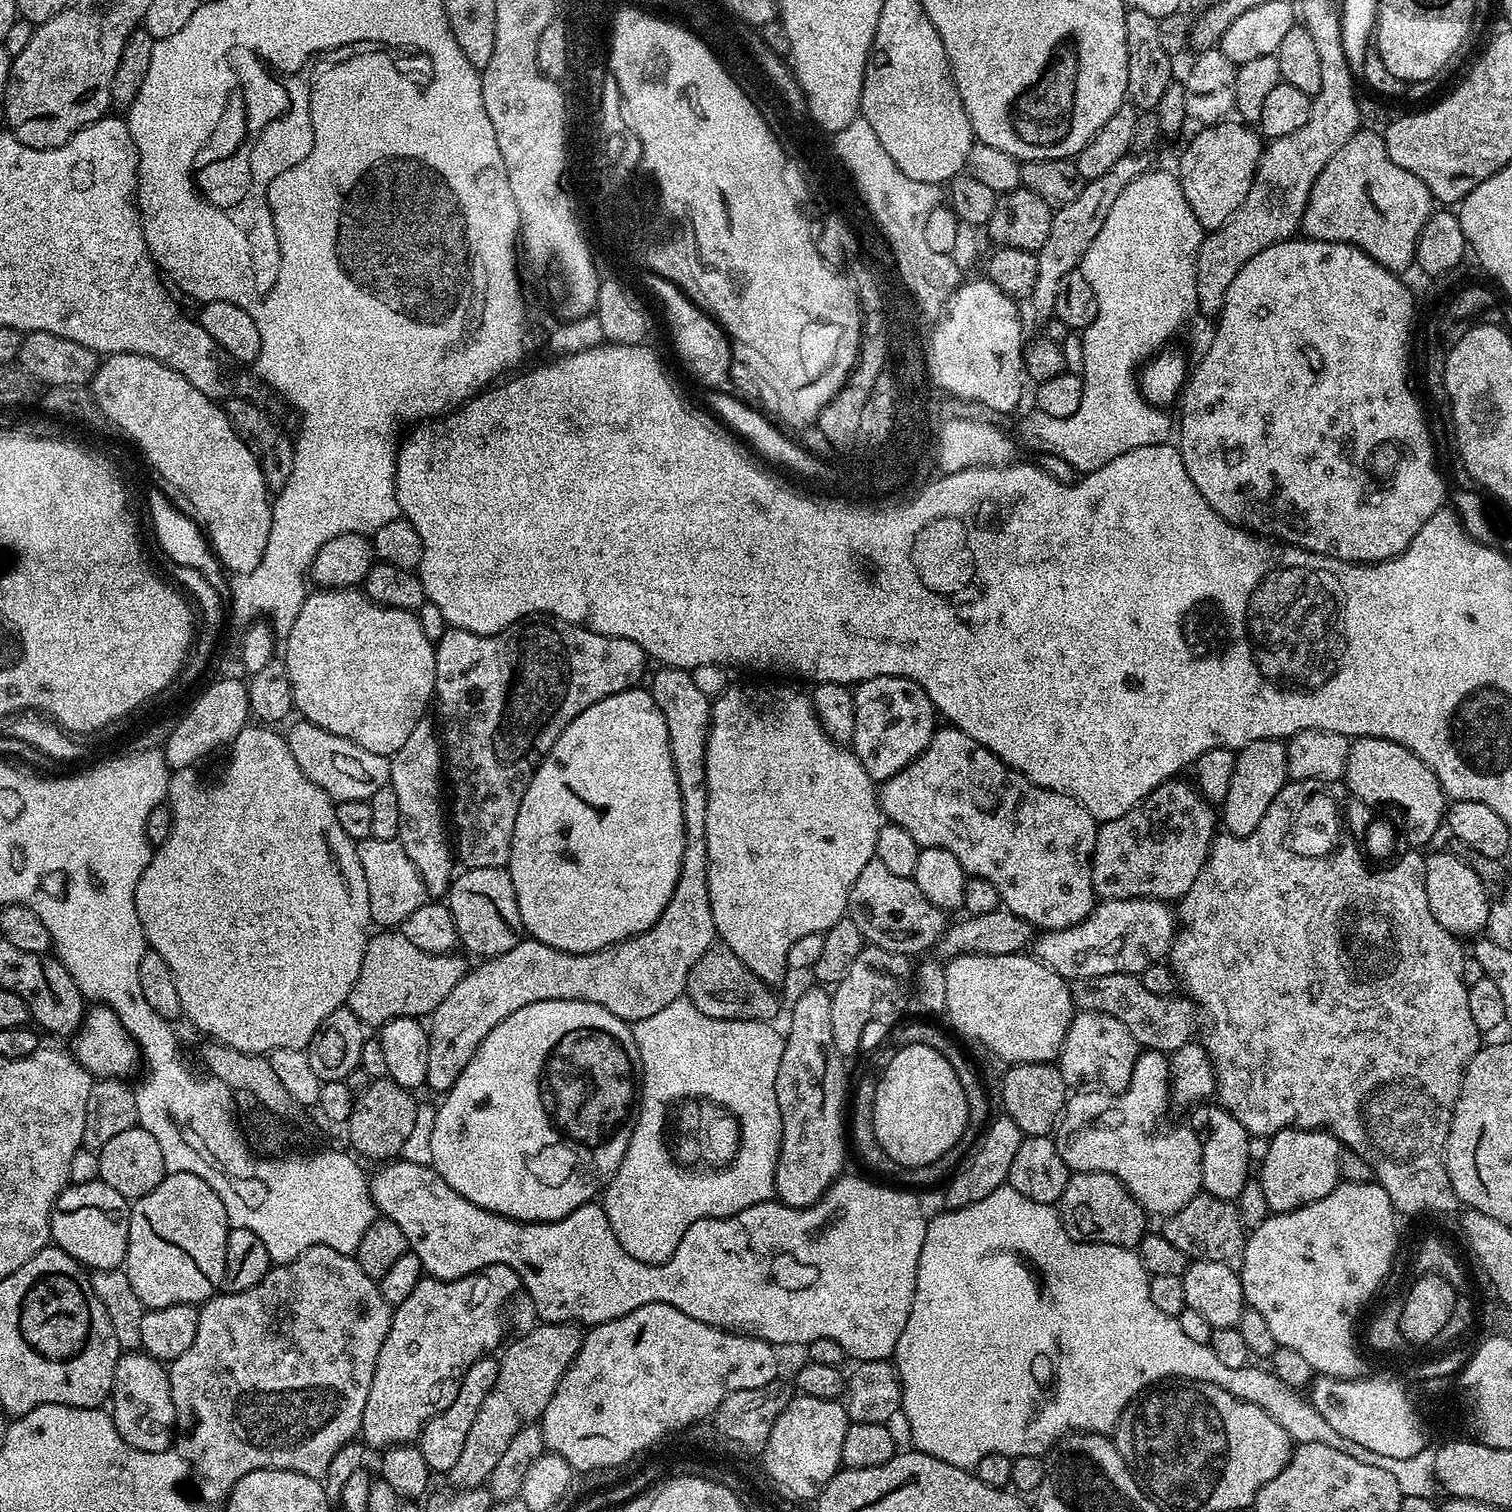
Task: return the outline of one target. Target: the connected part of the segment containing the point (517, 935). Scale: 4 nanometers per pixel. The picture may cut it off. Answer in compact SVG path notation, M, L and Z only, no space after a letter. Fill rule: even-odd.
M507 867L470 868L461 873L449 884L446 903L454 918L457 941L462 948L464 944L463 951L473 952L476 958L487 958L506 954L506 950L514 950L525 931L522 914L518 914L514 882Z

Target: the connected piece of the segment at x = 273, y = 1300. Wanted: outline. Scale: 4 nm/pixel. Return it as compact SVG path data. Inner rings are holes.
M310 1246L310 1250L306 1250L298 1258L294 1258L288 1264L278 1264L269 1268L266 1275L262 1278L262 1282L258 1282L258 1286L250 1286L250 1290L242 1290L241 1292L224 1292L212 1297L211 1300L204 1301L199 1305L198 1311L198 1334L194 1334L194 1342L190 1346L190 1350L186 1350L186 1354L182 1354L182 1358L171 1361L168 1368L168 1377L170 1378L170 1394L174 1398L174 1410L176 1411L176 1434L174 1437L175 1451L179 1452L180 1457L188 1463L188 1470L191 1479L194 1481L195 1495L206 1501L208 1504L219 1505L221 1502L227 1501L228 1496L234 1490L234 1486L242 1478L246 1478L246 1474L250 1474L254 1470L266 1470L267 1468L277 1468L278 1470L290 1470L298 1474L306 1474L307 1476L315 1476L323 1478L326 1470L330 1466L330 1462L334 1458L334 1454L338 1454L338 1450L342 1450L342 1446L353 1443L360 1436L360 1427L362 1426L362 1410L366 1410L366 1394L370 1394L370 1382L374 1382L374 1370L378 1362L378 1350L382 1350L382 1342L386 1342L388 1331L390 1330L390 1322L394 1311L393 1305L386 1302L386 1298L382 1298L380 1293L380 1285L377 1281L370 1278L370 1274L366 1274L366 1270L362 1270L362 1266L358 1266L355 1255L347 1256L338 1250L330 1250L330 1246Z

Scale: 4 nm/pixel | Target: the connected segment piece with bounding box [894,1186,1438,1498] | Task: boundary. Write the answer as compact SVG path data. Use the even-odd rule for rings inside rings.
M1007 1186L994 1190L982 1201L943 1211L928 1220L926 1238L922 1242L922 1250L916 1258L916 1289L910 1306L910 1314L906 1318L902 1338L898 1338L898 1346L894 1353L896 1373L900 1379L900 1389L902 1390L902 1402L900 1403L902 1420L904 1416L905 1422L908 1423L908 1436L912 1439L911 1447L915 1451L930 1454L942 1462L950 1462L950 1466L972 1470L975 1469L978 1462L982 1462L982 1458L986 1458L990 1454L1002 1454L1013 1458L1017 1456L1043 1457L1045 1454L1040 1451L1040 1448L1043 1448L1046 1453L1052 1449L1051 1444L1032 1444L1032 1440L1028 1440L1028 1408L1024 1408L1024 1396L1020 1396L1020 1392L1024 1392L1024 1356L1028 1356L1028 1320L1032 1320L1032 1324L1036 1324L1036 1336L1032 1336L1032 1340L1036 1340L1036 1344L1040 1344L1040 1348L1048 1348L1048 1356L1052 1356L1052 1360L1056 1360L1056 1396L1052 1396L1052 1404L1048 1404L1048 1420L1052 1420L1052 1432L1064 1432L1065 1434L1074 1432L1111 1433L1128 1403L1135 1400L1141 1392L1151 1388L1153 1384L1173 1378L1197 1380L1218 1386L1222 1390L1226 1390L1228 1394L1234 1394L1234 1398L1256 1404L1262 1410L1266 1410L1266 1414L1270 1414L1270 1418L1274 1418L1274 1422L1278 1422L1278 1426L1282 1426L1282 1430L1286 1430L1286 1434L1290 1434L1290 1438L1296 1444L1322 1442L1322 1446L1341 1448L1346 1454L1358 1458L1358 1462L1366 1462L1366 1466L1378 1466L1378 1470L1386 1470L1386 1474L1390 1474L1393 1476L1394 1482L1398 1482L1401 1496L1426 1498L1437 1495L1438 1485L1434 1470L1435 1447L1424 1448L1410 1458L1386 1458L1386 1454L1374 1454L1374 1450L1366 1450L1366 1446L1358 1446L1358 1442L1350 1442L1350 1438L1338 1434L1338 1430L1334 1430L1334 1426L1330 1426L1330 1422L1326 1422L1326 1418L1322 1418L1322 1414L1318 1414L1318 1410L1309 1399L1304 1397L1303 1400L1295 1389L1280 1381L1276 1377L1276 1373L1267 1367L1264 1369L1249 1366L1233 1370L1232 1367L1225 1366L1214 1355L1211 1344L1193 1342L1182 1331L1177 1317L1162 1314L1162 1310L1158 1310L1158 1306L1154 1304L1154 1298L1150 1298L1150 1286L1148 1285L1150 1273L1145 1268L1144 1261L1133 1249L1110 1246L1109 1244L1081 1244L1074 1241L1070 1238L1070 1234L1066 1234L1060 1221L1059 1211L1053 1205L1034 1202L1030 1198L1022 1198L1022 1194L1018 1194L1018 1190ZM1007 1248L1021 1248L1022 1251L1028 1252L1028 1256L1022 1254L1011 1256L1010 1253L1004 1252Z

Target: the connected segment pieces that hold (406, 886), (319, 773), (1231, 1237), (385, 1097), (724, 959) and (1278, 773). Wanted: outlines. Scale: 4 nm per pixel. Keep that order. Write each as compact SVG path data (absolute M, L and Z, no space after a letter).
M399 839L362 840L357 843L356 849L358 862L362 862L362 874L366 874L366 890L370 894L373 925L384 930L395 929L406 918L410 918L410 914L414 914L418 906L425 904L424 879L418 874L414 862L410 862Z
M297 719L297 724L289 732L286 739L290 746L290 754L294 754L294 762L302 769L302 774L314 782L333 801L341 800L369 800L382 786L390 783L392 765L389 757L382 754L370 754L370 750L362 750L354 742L346 738L338 738L338 734L330 734L309 720Z
M1200 1191L1182 1210L1163 1221L1162 1234L1192 1260L1213 1260L1239 1269L1244 1257L1246 1229L1235 1203L1214 1198L1209 1192Z
M387 1078L373 1080L372 1085L365 1092L359 1093L352 1102L350 1118L346 1125L348 1140L353 1148L351 1151L365 1161L395 1161L401 1155L406 1138L414 1127L418 1100L412 1096L415 1095L409 1089L398 1086L398 1082Z
M713 946L694 962L688 975L686 996L702 1014L710 1014L710 1018L772 1022L780 1012L780 1000L772 992L775 991L740 961L738 954L723 946Z
M1259 740L1239 749L1234 762L1234 775L1230 777L1230 791L1226 793L1222 805L1223 831L1229 836L1254 834L1270 802L1274 802L1278 790L1282 790L1289 780L1288 750L1284 740Z

